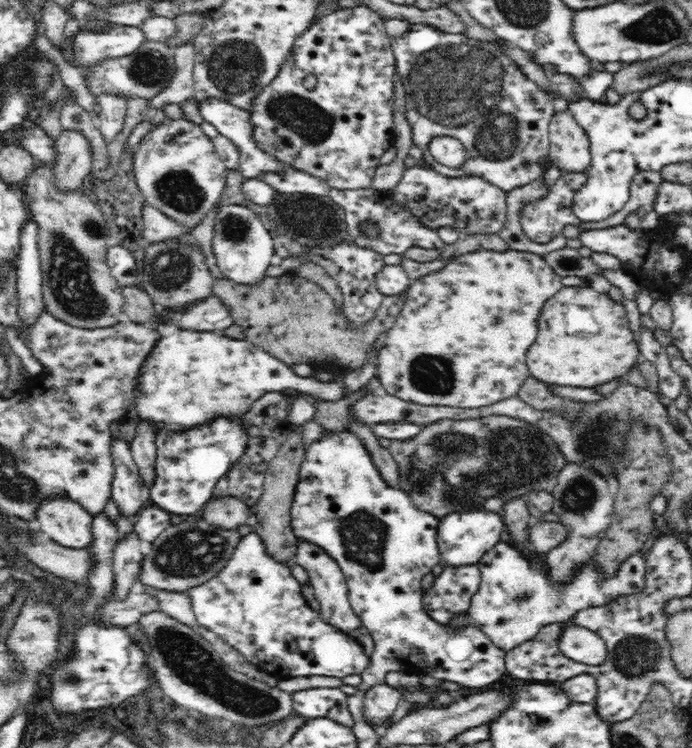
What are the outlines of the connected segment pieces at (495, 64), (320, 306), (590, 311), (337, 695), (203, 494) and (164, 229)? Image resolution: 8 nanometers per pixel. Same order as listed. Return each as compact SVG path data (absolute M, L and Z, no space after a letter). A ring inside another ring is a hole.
M386 19L385 28L392 40L393 55L406 96L405 118L412 132L412 143L420 147L421 158L442 176L473 174L506 192L537 180L542 164L549 156L549 126L554 111L553 95L521 73L519 66L504 55L498 42L479 42L464 34L448 34L427 24L410 24L404 20ZM438 136L459 139L466 147L467 161L460 169L444 166L430 155L429 145Z
M284 274L265 277L260 284L236 284L230 279L215 279L212 295L223 300L233 322L242 327L244 339L259 345L284 364L306 364L310 360L334 360L344 368L360 368L369 357L374 338L388 332L400 314L406 293L400 298L384 298L377 313L366 324L352 324L332 298L312 281Z
M587 285L564 286L542 308L538 338L526 354L532 376L548 385L580 388L594 388L618 378L625 380L640 352L624 308Z
M311 688L291 694L294 698L293 710L306 718L329 718L350 728L354 724L347 707L347 695L339 688Z
M217 416L181 431L166 433L164 429L159 430L155 434L156 480L149 490L150 499L175 518L200 514L205 504L212 500L216 484L246 452L248 433L242 420L243 417Z
M147 203L142 208L143 229L141 235L151 244L160 241L176 239L184 233L189 233L189 228L182 226L180 222L172 220L157 208Z

